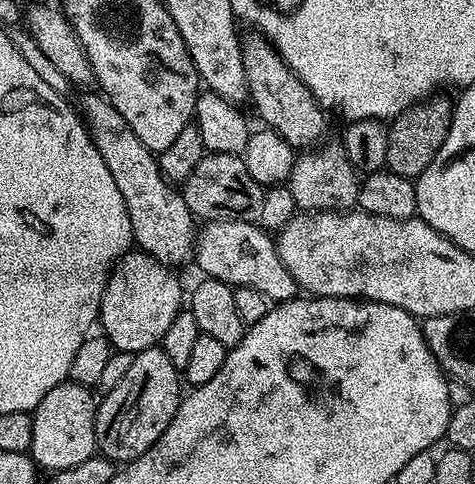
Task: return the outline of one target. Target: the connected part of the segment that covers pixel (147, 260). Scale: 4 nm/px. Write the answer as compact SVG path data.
M129 251L109 274L103 291L99 329L119 353L141 353L152 349L167 335L171 319L182 312L181 281L168 265L159 263L150 253Z

